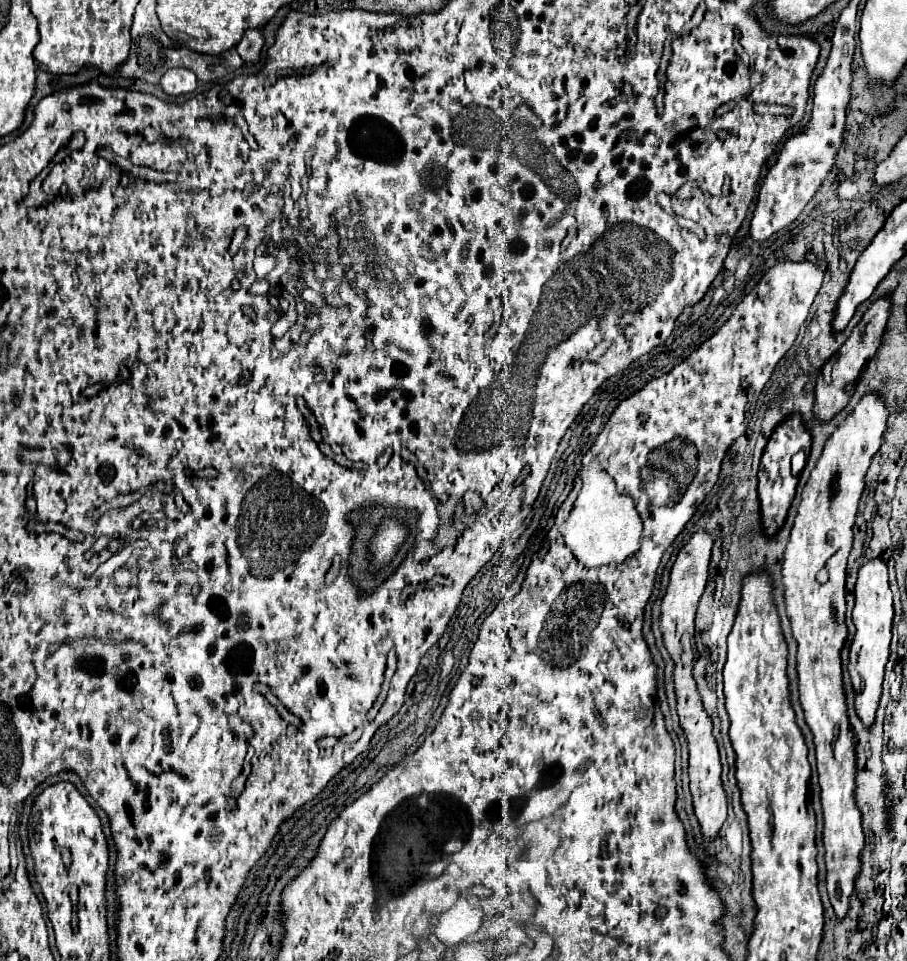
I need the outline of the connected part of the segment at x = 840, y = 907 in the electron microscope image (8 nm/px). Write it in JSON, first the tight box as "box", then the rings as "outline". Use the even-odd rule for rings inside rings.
{"box":[782,394,888,918],"outline":[[[866,394],[854,408],[854,414],[850,414],[830,436],[816,468],[810,474],[810,480],[804,486],[792,536],[782,558],[786,614],[790,618],[792,634],[798,642],[796,670],[800,704],[804,708],[806,724],[814,734],[822,788],[824,846],[828,868],[826,886],[838,918],[844,918],[848,912],[848,900],[854,890],[854,880],[860,870],[860,852],[864,848],[862,818],[854,804],[854,734],[848,724],[842,688],[840,652],[848,632],[844,624],[844,580],[846,560],[852,548],[852,526],[858,500],[864,490],[864,476],[872,456],[880,450],[886,420],[888,408],[882,398],[878,394]],[[822,572],[826,572],[826,578],[820,578]]]}

